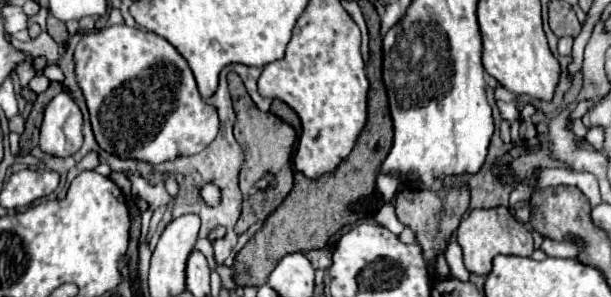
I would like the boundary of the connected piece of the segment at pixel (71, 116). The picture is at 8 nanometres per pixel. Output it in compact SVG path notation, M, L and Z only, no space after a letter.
M58 93L44 109L40 127L40 147L44 153L68 157L82 145L82 113L66 95Z

